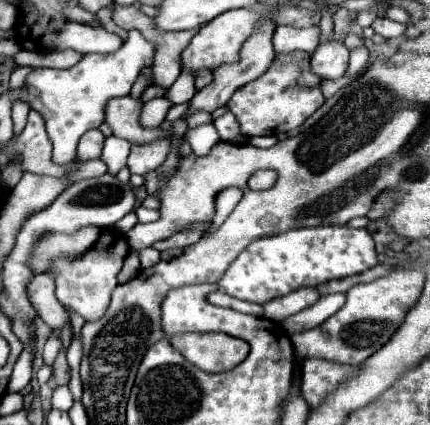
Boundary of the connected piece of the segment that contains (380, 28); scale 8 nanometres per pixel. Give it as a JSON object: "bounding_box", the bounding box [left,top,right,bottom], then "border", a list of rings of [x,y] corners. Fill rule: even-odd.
{"bounding_box":[371,17,405,39],"border":[[[385,17],[385,19],[375,19],[371,27],[375,29],[375,33],[377,33],[377,35],[381,35],[381,37],[385,37],[385,39],[401,37],[401,35],[405,33],[405,25],[395,23],[395,21],[387,19],[387,17]]]}

